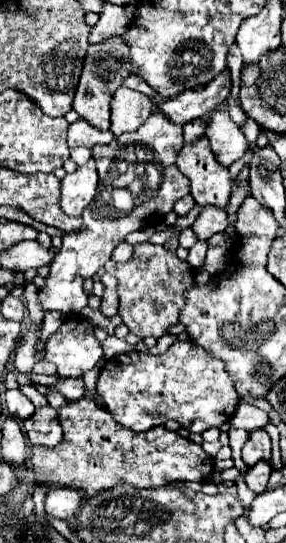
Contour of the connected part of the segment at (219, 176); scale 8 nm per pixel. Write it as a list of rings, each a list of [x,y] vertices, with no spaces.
[[[202,137],[196,145],[184,145],[178,153],[178,169],[192,183],[192,197],[198,205],[214,205],[226,209],[230,201],[232,177],[230,171],[212,157],[208,139]]]

